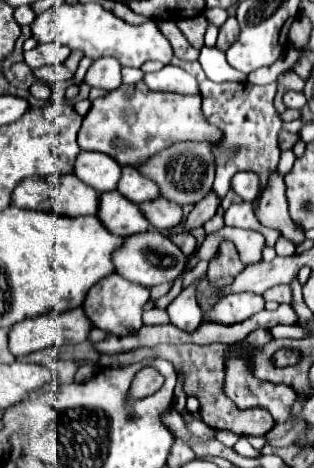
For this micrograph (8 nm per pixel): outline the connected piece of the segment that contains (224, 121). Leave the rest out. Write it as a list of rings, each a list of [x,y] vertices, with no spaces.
[[[205,79],[199,85],[199,89],[201,89],[201,97],[203,97],[203,117],[207,119],[207,123],[219,127],[224,133],[223,145],[219,151],[215,151],[217,161],[215,161],[213,191],[219,197],[225,197],[230,189],[231,178],[240,171],[257,173],[261,191],[265,191],[269,185],[269,177],[277,171],[277,163],[279,163],[279,155],[281,155],[279,131],[283,129],[283,119],[279,117],[279,113],[273,107],[277,81],[269,83],[269,85],[251,85],[251,83],[213,83],[213,81]]]

